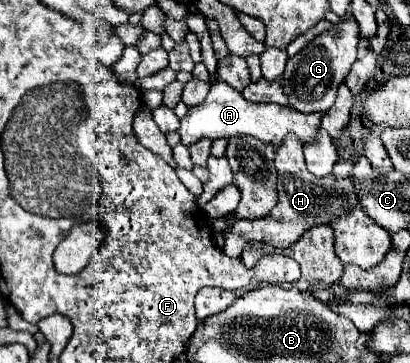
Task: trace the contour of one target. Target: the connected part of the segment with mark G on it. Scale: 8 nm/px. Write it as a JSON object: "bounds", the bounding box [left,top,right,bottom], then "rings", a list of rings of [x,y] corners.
{"bounds":[283,20,359,112],"rings":[[[355,20],[337,24],[335,30],[323,32],[311,44],[307,44],[299,54],[287,60],[283,74],[283,92],[289,106],[299,112],[325,112],[333,106],[337,98],[337,88],[349,74],[353,62],[357,60],[359,26]]]}

